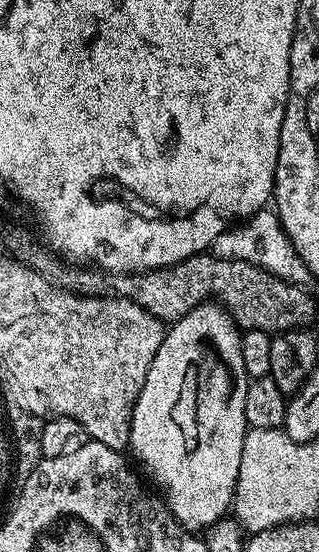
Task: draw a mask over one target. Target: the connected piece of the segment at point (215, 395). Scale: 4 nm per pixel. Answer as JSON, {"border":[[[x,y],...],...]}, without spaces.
{"border":[[[217,302],[197,304],[191,312],[184,314],[179,320],[173,321],[166,328],[166,337],[162,339],[160,350],[156,350],[156,358],[152,358],[152,366],[148,366],[148,374],[144,378],[144,386],[134,403],[134,409],[130,415],[130,442],[129,451],[134,451],[133,459],[146,467],[148,475],[154,479],[153,487],[160,493],[161,499],[165,500],[167,508],[185,528],[198,534],[223,519],[231,511],[234,498],[234,487],[240,474],[240,458],[244,450],[244,438],[248,431],[246,415],[244,414],[244,398],[248,377],[244,370],[244,358],[240,351],[242,332],[234,319],[227,314],[226,309]]]}

